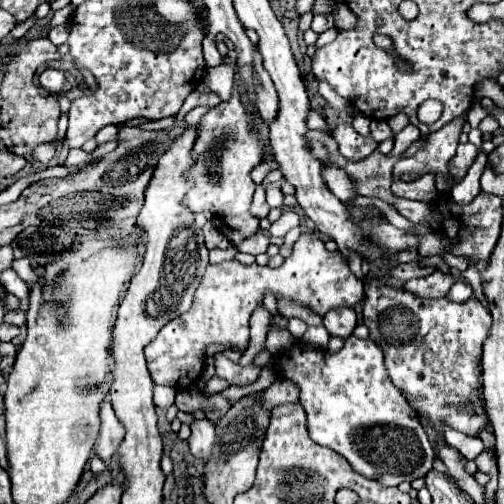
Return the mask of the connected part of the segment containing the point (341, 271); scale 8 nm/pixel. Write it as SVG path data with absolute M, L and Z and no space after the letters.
M302 233L294 245L292 255L276 269L270 269L268 265L260 267L256 263L242 265L236 259L224 261L218 265L208 265L204 277L200 281L200 287L196 289L192 309L188 313L184 313L182 317L176 317L174 321L170 321L166 327L162 327L162 331L156 335L156 339L144 349L152 381L156 385L168 385L174 389L186 389L190 385L196 385L196 381L200 379L200 373L202 373L206 345L210 345L210 343L226 343L226 345L234 345L236 351L244 351L248 347L248 339L250 339L248 319L250 319L252 311L262 305L266 291L272 291L276 295L276 299L300 301L302 305L310 307L314 313L324 315L330 309L354 307L356 303L360 303L364 297L364 283L350 271L346 259L338 251L334 251L334 253L326 251L324 243L314 233Z

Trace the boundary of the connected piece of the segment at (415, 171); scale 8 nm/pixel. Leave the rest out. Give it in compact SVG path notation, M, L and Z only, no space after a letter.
M466 115L450 121L440 131L430 133L426 137L426 145L412 157L402 157L394 165L394 179L400 179L404 173L412 173L416 177L424 173L442 173L446 183L452 185L448 177L448 161L454 157L458 139L462 133L462 125L466 123Z

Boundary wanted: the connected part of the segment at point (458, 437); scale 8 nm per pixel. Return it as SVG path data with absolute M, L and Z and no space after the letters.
M444 425L444 439L446 439L446 443L448 443L450 447L458 449L468 461L474 461L474 459L482 453L482 449L484 449L480 437L464 435L464 433L460 433L460 431L454 431L454 429L448 427L448 425Z

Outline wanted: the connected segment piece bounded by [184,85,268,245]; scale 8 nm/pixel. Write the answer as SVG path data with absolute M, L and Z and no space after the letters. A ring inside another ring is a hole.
M236 85L230 101L212 107L202 117L200 135L194 145L196 165L188 171L188 177L194 181L194 187L188 191L184 203L194 213L204 213L206 219L234 245L258 233L260 229L258 219L250 213L250 203L256 189L250 173L256 165L262 163L264 147L268 143L268 127L260 123L262 121L256 121L246 113ZM254 125L260 125L260 131L252 131Z

